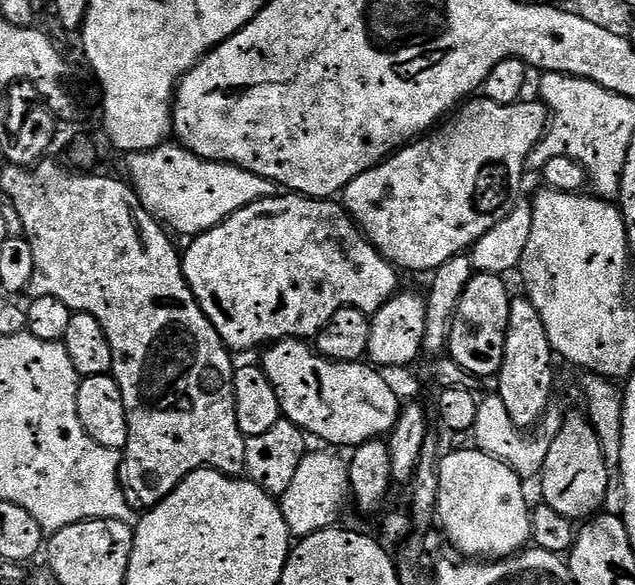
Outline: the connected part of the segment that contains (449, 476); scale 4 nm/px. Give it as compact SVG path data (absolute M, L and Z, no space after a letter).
M455 450L438 461L439 468L439 509L438 521L443 522L442 533L460 550L467 560L498 560L518 554L532 541L531 516L532 503L527 503L527 494L523 491L524 479L520 478L509 464L489 456L484 450Z

